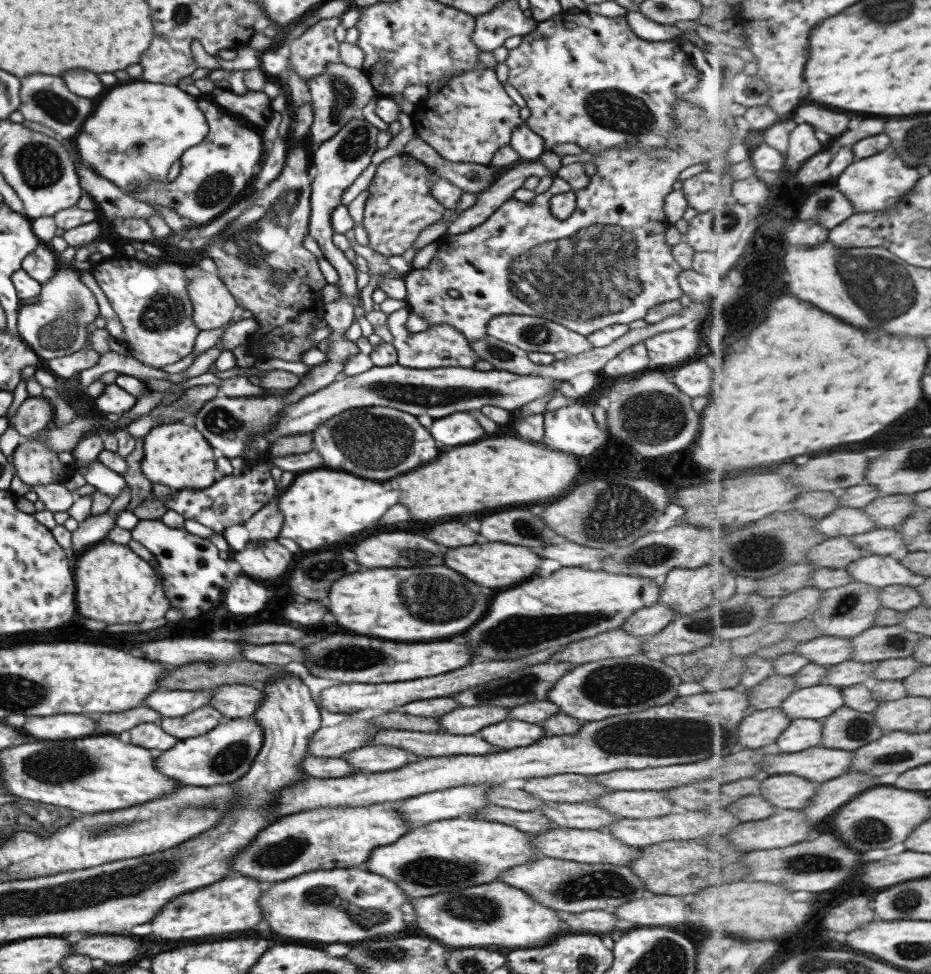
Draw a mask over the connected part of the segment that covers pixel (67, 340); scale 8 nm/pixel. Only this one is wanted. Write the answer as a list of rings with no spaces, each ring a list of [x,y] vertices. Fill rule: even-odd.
[[[56,268],[52,278],[41,284],[38,302],[33,306],[22,305],[17,312],[17,331],[19,337],[40,357],[51,358],[74,354],[87,345],[88,327],[94,323],[99,314],[98,302],[88,286],[82,283],[75,268]]]

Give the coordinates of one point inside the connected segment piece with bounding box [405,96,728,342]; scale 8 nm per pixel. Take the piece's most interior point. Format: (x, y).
(608, 263)

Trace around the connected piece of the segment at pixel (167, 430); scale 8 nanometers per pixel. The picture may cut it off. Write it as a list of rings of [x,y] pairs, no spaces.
[[[174,421],[153,426],[143,438],[143,457],[140,462],[144,476],[151,483],[162,483],[172,490],[202,489],[212,486],[220,478],[216,472],[218,454],[209,445],[204,435],[196,428]]]

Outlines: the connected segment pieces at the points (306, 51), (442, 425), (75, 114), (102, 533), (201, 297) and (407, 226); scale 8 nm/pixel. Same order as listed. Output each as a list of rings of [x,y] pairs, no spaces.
[[[341,17],[318,19],[298,38],[289,39],[289,62],[298,77],[308,82],[326,70],[326,64],[342,64],[339,42],[334,30],[341,24]]]
[[[456,412],[434,419],[430,432],[434,440],[442,442],[444,446],[462,446],[476,442],[484,436],[484,430],[472,416],[466,412]]]
[[[30,74],[21,79],[20,113],[25,120],[52,128],[60,139],[73,139],[92,112],[92,100],[72,94],[64,80],[48,74]]]
[[[106,511],[98,516],[90,515],[84,520],[74,533],[72,533],[72,546],[70,550],[79,555],[87,547],[105,540],[109,531],[112,531],[117,516]]]
[[[191,266],[187,274],[194,325],[200,331],[212,331],[228,325],[234,318],[238,304],[224,281],[212,273]]]
[[[400,154],[383,160],[368,187],[370,195],[365,201],[363,213],[363,227],[365,228],[370,248],[384,256],[400,256],[416,242],[420,233],[445,215],[445,206],[432,194],[432,173],[429,167],[412,155]]]

